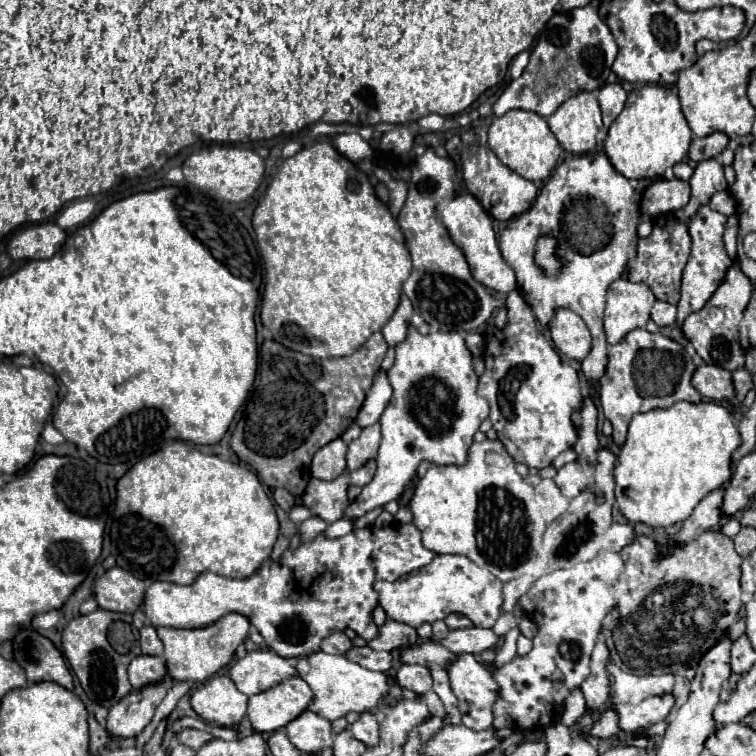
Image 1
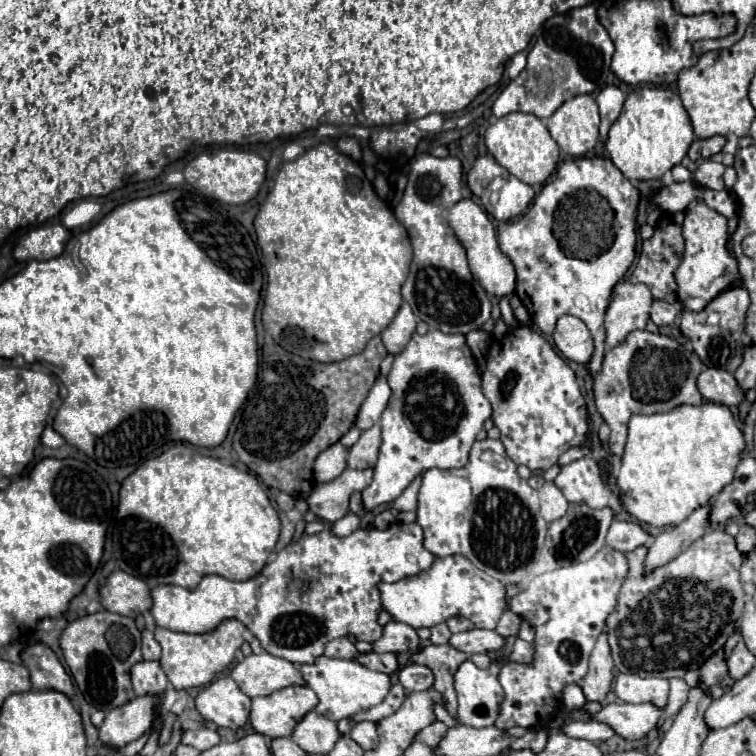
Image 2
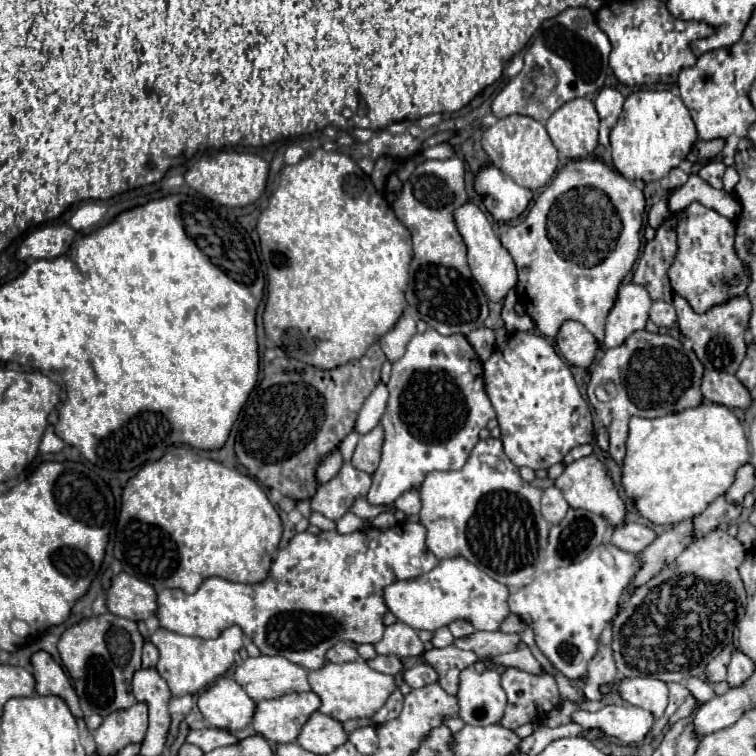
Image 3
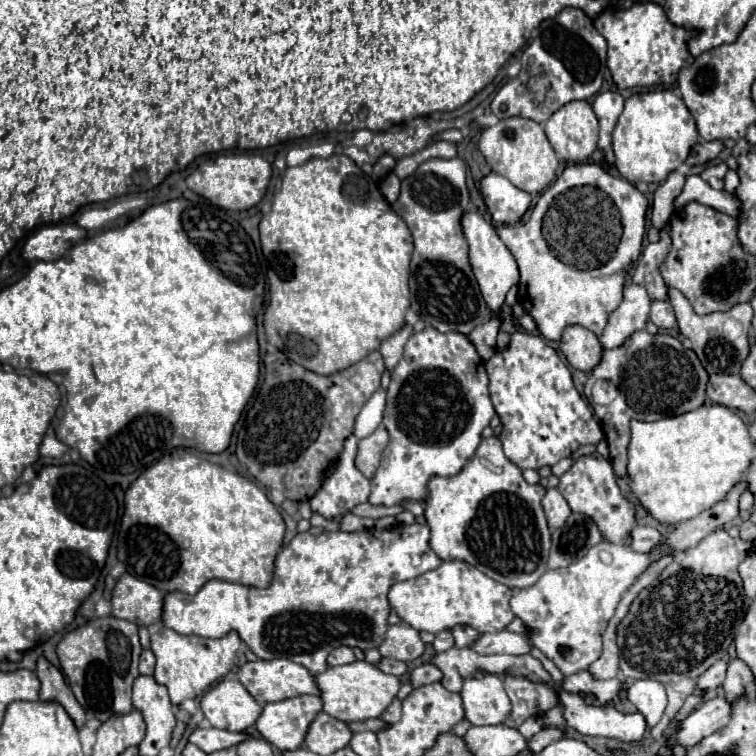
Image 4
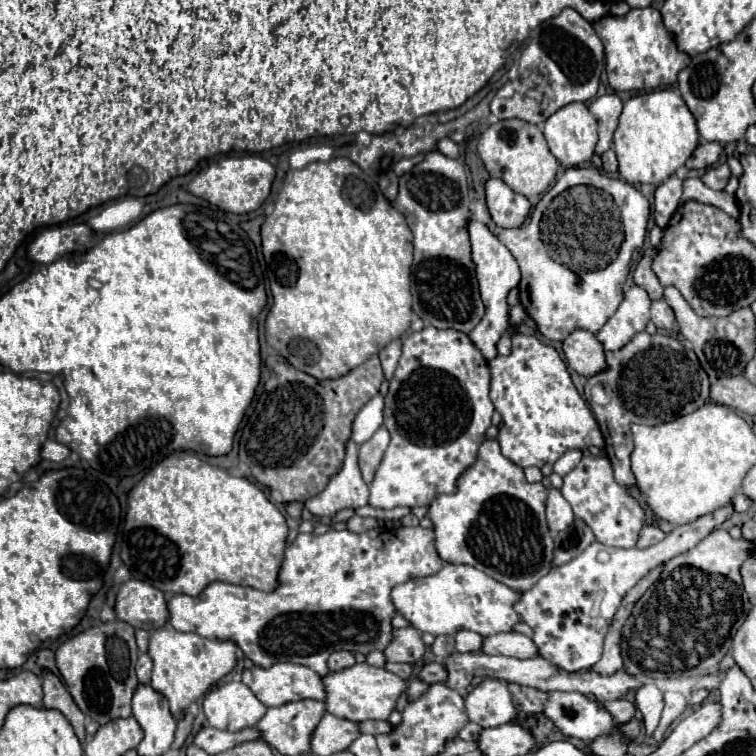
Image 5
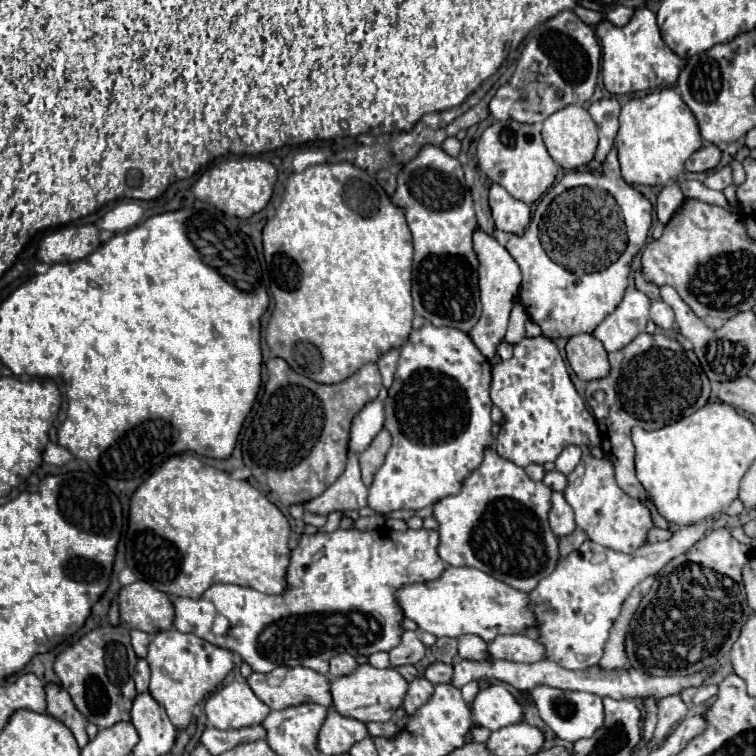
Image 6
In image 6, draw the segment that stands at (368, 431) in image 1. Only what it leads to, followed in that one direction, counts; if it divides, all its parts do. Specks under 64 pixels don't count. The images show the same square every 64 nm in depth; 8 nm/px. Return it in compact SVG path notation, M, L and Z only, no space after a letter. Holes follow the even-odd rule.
M382 428L376 434L376 438L370 442L370 446L364 452L360 452L360 468L362 468L364 484L368 484L368 486L372 484L372 478L374 478L376 470L382 466L384 456L386 456L386 452L390 448L390 442L392 442L390 432L386 428Z

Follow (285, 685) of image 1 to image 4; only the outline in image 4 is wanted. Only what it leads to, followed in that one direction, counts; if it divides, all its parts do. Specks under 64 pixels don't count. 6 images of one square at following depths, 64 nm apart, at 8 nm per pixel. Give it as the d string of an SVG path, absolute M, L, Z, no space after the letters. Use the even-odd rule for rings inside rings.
M294 696L264 704L256 720L256 730L266 742L284 750L296 750L304 742L308 724L322 710L320 696Z

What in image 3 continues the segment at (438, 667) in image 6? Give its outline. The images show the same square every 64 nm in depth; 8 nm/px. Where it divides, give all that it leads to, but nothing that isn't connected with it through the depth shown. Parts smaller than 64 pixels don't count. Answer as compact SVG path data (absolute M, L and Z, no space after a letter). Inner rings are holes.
M416 664L408 670L404 670L404 682L410 686L410 688L424 688L428 684L434 684L438 680L438 674L432 666L428 664Z

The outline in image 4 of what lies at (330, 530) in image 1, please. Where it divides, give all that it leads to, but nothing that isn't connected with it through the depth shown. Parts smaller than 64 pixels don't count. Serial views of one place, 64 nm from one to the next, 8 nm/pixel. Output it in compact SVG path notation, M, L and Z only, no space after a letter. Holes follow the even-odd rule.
M352 512L344 514L342 522L340 522L340 530L344 530L344 532L360 532L360 530L366 530L366 528L372 528L372 526L374 526L372 518L360 518Z

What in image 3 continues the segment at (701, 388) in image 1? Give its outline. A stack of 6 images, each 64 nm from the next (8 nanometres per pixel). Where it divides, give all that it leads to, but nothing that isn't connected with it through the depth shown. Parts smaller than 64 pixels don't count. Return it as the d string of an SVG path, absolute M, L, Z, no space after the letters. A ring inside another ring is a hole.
M712 370L702 376L702 394L706 400L728 406L728 408L748 408L752 398L742 382L728 372Z

